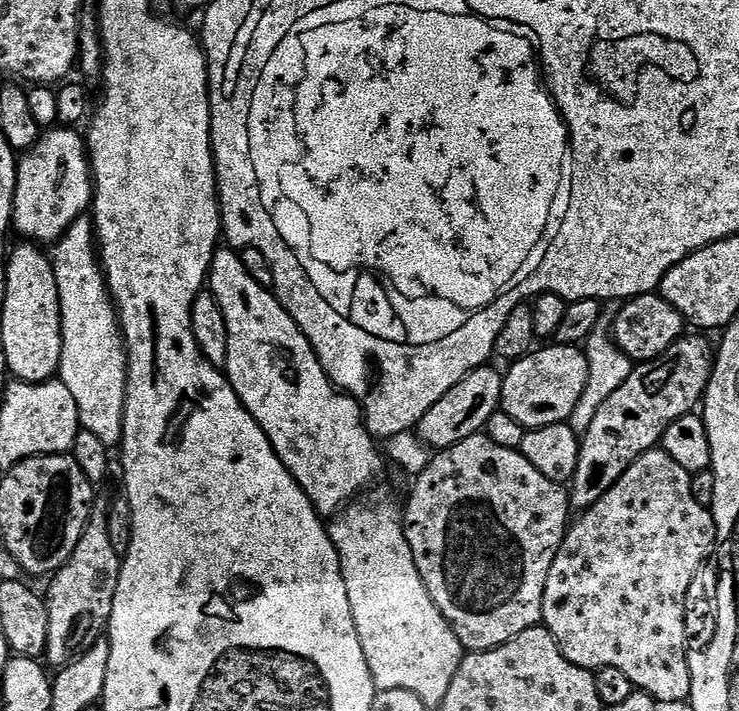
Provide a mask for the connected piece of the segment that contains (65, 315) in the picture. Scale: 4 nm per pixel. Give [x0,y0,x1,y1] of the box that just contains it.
[50,215,128,450]

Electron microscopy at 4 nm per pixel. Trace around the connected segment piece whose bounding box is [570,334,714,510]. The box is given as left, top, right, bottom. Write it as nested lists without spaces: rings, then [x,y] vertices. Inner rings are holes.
[[[685,334],[674,341],[657,360],[645,360],[633,367],[632,373],[614,394],[598,408],[598,414],[591,422],[580,442],[578,454],[578,466],[574,478],[570,481],[570,504],[573,509],[587,510],[606,494],[626,474],[626,470],[634,461],[647,452],[653,451],[663,441],[665,430],[672,425],[680,416],[689,415],[692,408],[704,399],[704,391],[708,389],[708,383],[712,377],[714,363],[714,348],[708,345],[707,335]]]

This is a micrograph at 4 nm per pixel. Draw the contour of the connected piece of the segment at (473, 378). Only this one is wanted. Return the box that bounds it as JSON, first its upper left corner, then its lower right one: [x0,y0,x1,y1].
[418,367,504,449]

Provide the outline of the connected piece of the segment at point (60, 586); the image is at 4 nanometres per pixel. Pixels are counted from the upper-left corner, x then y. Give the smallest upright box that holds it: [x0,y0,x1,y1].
[46,510,122,670]

